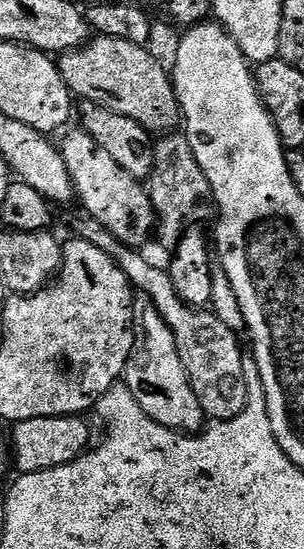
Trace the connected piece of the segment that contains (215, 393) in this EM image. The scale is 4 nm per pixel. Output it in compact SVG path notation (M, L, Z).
M79 213L72 222L71 233L78 238L88 240L100 252L106 252L124 272L135 291L149 296L160 315L164 317L175 337L178 351L186 365L190 384L199 398L199 402L207 419L227 422L235 419L247 404L247 384L244 381L243 364L246 356L242 354L235 329L223 323L211 311L199 310L186 304L178 296L170 278L169 271L146 260L135 247L121 242L118 237L90 214Z

